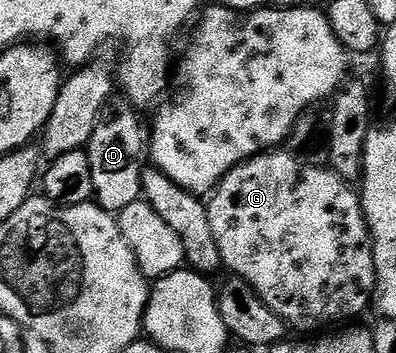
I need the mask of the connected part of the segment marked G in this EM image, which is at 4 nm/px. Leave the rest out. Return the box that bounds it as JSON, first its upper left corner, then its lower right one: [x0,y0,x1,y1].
[207,149,376,332]

